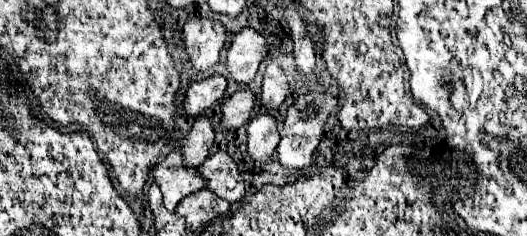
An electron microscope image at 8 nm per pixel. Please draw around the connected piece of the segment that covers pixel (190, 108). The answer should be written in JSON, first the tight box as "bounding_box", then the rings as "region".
{"bounding_box":[184,75,226,117],"region":[[[210,75],[202,81],[194,81],[186,93],[184,111],[192,117],[202,115],[202,111],[210,109],[216,101],[220,101],[226,93],[226,77]]]}

